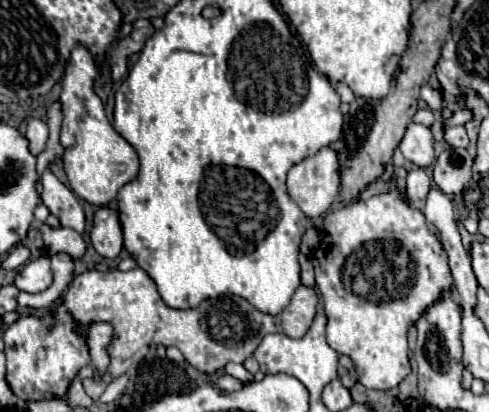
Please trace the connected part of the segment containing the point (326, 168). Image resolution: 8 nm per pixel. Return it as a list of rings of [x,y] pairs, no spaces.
[[[322,147],[316,155],[306,157],[300,163],[296,163],[288,171],[286,187],[288,187],[288,195],[304,211],[306,217],[316,219],[316,217],[324,215],[340,191],[340,171],[338,171],[336,153],[330,147]]]

